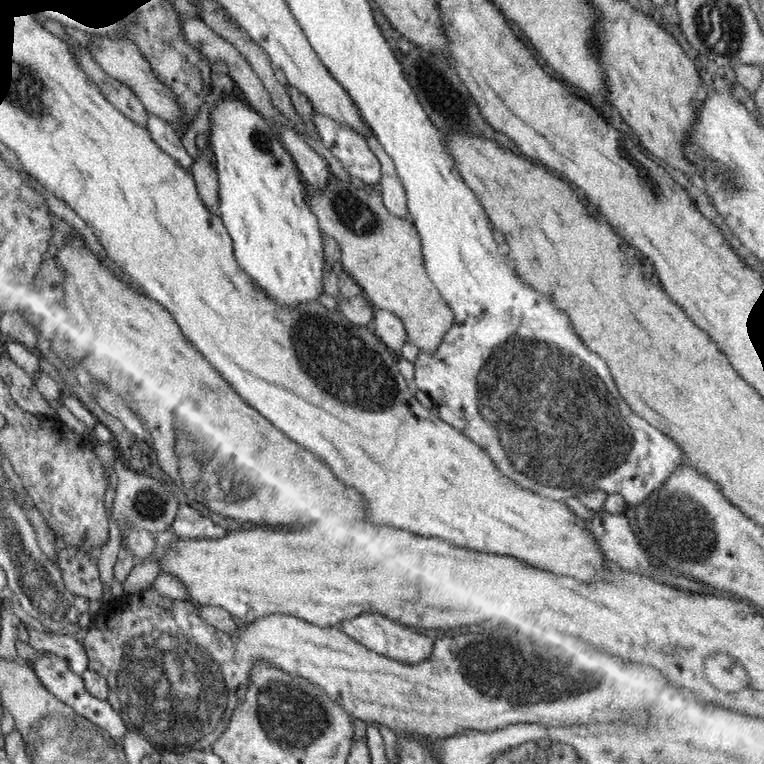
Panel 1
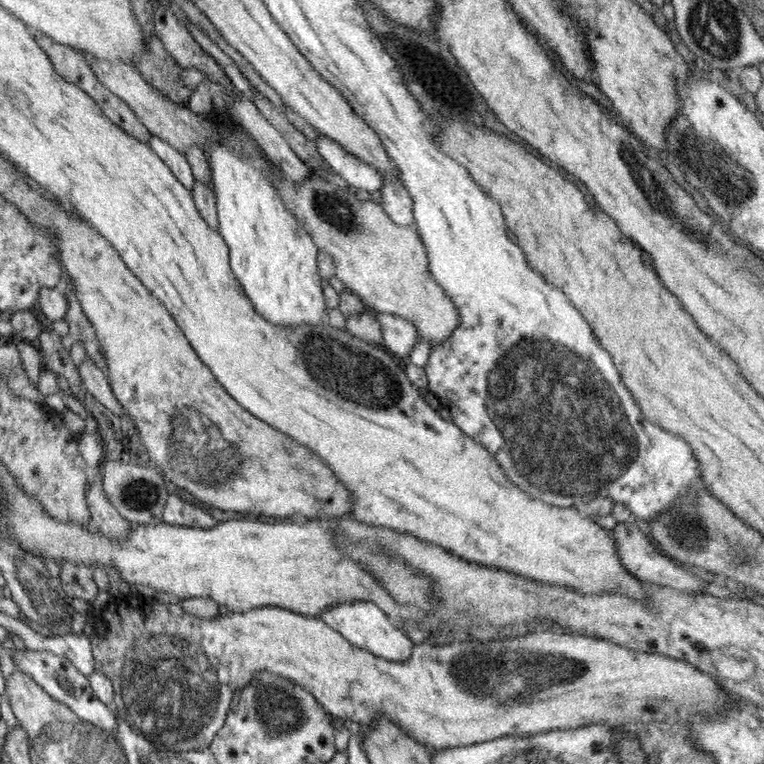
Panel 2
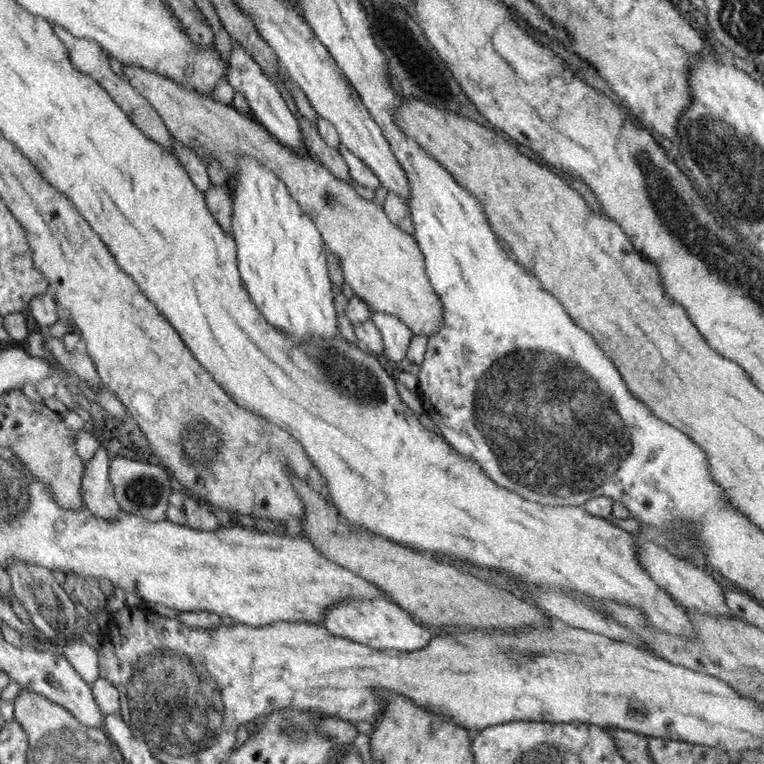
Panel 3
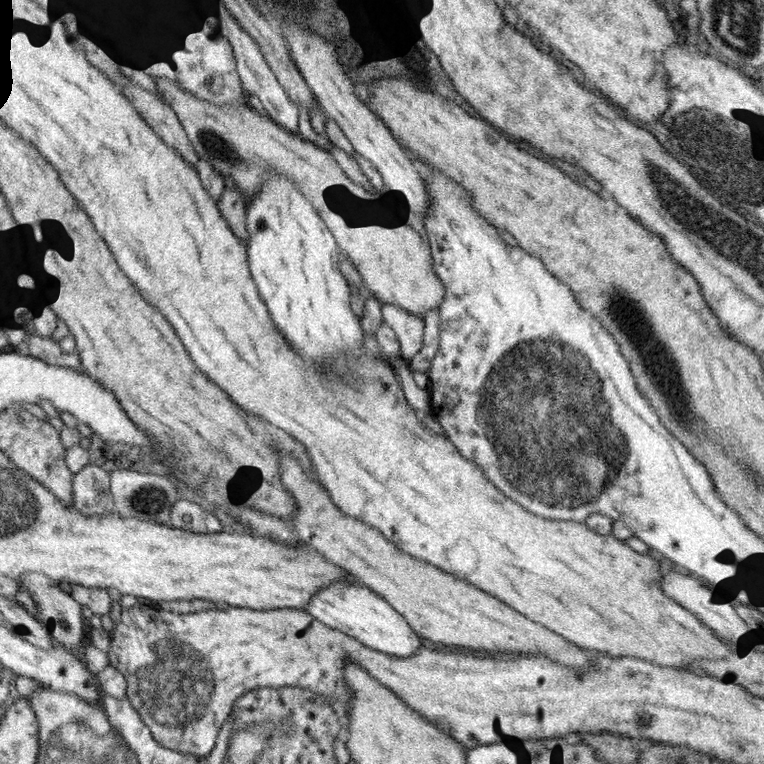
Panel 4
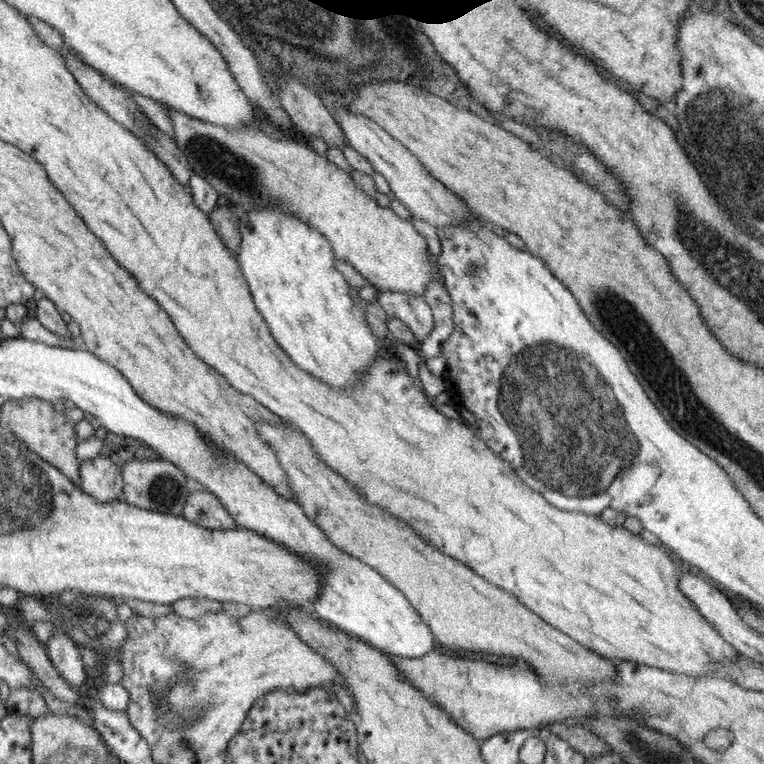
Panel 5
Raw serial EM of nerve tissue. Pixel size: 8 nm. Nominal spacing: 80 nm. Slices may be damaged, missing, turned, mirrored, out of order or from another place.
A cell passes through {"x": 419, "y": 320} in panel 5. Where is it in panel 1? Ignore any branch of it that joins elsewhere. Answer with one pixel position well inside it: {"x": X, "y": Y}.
{"x": 389, "y": 328}

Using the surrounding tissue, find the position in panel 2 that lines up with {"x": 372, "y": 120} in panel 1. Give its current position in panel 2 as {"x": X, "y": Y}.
{"x": 369, "y": 127}

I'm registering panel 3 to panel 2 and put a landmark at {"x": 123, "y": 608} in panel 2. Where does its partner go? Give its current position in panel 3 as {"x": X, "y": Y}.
{"x": 124, "y": 613}

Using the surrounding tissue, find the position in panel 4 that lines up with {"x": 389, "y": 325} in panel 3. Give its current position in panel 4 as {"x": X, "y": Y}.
{"x": 399, "y": 320}

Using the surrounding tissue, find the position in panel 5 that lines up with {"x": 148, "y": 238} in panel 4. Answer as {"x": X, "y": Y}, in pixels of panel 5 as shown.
{"x": 137, "y": 235}

